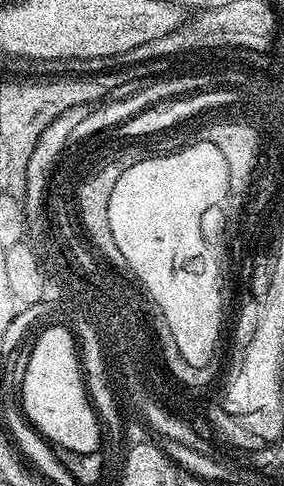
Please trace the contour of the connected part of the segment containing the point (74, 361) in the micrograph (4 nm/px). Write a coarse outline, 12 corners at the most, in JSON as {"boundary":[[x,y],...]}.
{"boundary":[[75,337],[26,356],[21,409],[52,446],[100,452]]}

